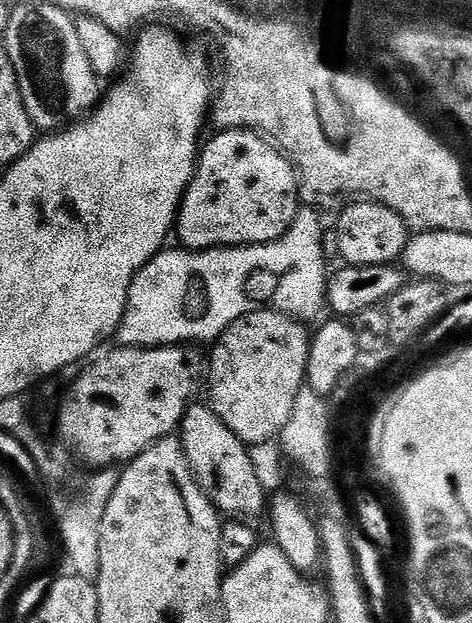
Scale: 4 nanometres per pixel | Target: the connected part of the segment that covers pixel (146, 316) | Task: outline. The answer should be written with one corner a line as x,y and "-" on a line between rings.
306,205
300,206
297,217
293,221
291,228
279,239
274,239
271,243
253,243
250,247
211,247
208,251
193,251
190,249
178,249
179,251
170,251
164,249
159,254
154,255
135,275
131,281
129,297
127,298
127,308
123,314
123,319
119,323
117,332
118,342
124,347
141,347
150,349
153,347
173,347
176,345
199,345
195,343
207,343
219,338
226,331
229,325
233,325
243,315
248,315
254,311
270,309
273,311
283,311
287,315
293,315
300,321
308,321
319,310
324,310
327,297
327,280
329,270
327,271
327,255
323,252
323,223
319,220
320,212
314,207

